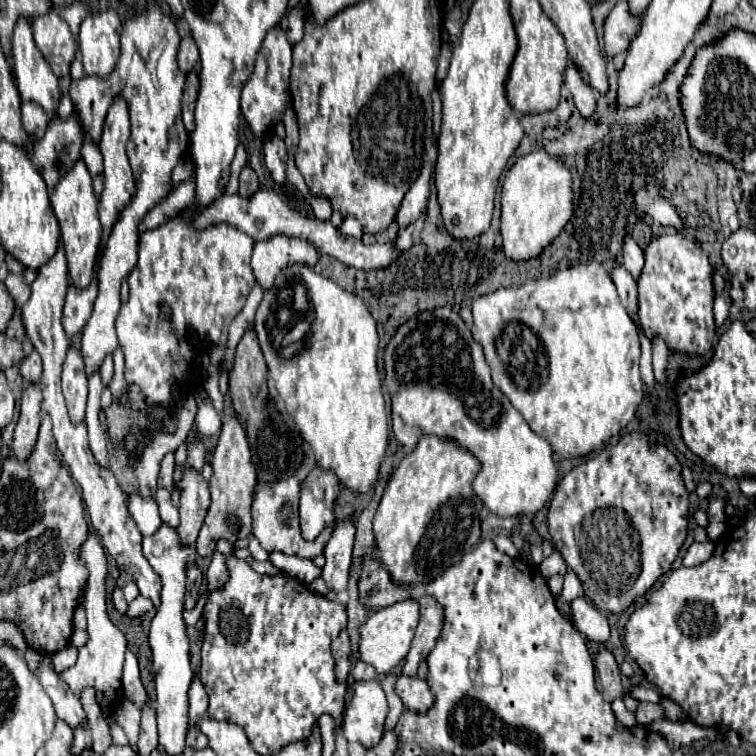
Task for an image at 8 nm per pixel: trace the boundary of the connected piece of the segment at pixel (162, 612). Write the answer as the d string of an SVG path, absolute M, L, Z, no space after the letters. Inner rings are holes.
M162 524L160 530L152 536L144 536L142 542L144 556L150 566L162 578L162 596L160 606L156 608L156 616L150 624L150 648L152 648L152 666L156 680L156 712L158 712L158 740L160 746L168 754L182 754L188 732L188 688L192 682L190 668L190 644L186 634L186 622L182 618L184 612L184 592L186 592L186 564L188 556L194 552L190 546L182 544L178 538L178 530Z

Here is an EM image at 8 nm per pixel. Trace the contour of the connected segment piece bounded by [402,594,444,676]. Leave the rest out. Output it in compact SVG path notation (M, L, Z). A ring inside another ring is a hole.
M426 594L418 602L420 602L420 622L418 622L410 652L406 656L406 662L402 666L402 674L408 674L408 676L416 676L420 662L434 648L444 620L443 607L435 598Z

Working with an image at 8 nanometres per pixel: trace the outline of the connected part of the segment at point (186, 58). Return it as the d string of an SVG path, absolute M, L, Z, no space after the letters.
M184 36L182 42L180 42L180 48L178 48L178 56L176 56L178 68L186 74L186 72L190 72L194 68L198 58L200 58L198 56L198 46L194 44L192 36Z

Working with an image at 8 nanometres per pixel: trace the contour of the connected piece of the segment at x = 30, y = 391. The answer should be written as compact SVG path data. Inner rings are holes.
M24 384L20 418L16 422L12 440L12 452L20 462L24 462L36 446L36 436L40 426L40 402L42 402L42 392L38 384Z

